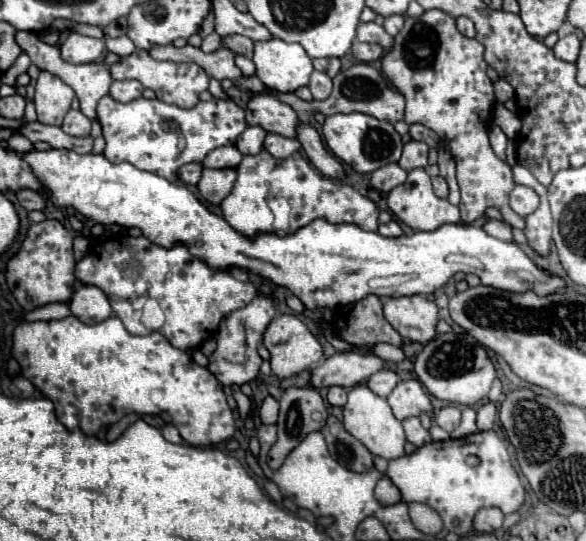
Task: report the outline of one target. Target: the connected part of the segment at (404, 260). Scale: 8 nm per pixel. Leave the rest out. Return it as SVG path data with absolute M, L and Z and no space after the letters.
M57 148L29 150L21 156L55 206L71 206L103 226L135 226L151 242L165 248L183 242L193 256L207 260L207 264L219 270L237 264L279 286L287 286L309 310L333 310L363 300L369 294L379 298L433 294L457 272L475 274L483 286L513 294L531 290L537 296L549 296L559 290L569 290L561 276L539 268L515 242L501 242L477 226L443 224L433 232L385 238L377 232L355 228L355 224L313 220L289 236L261 234L255 240L247 240L221 216L209 212L187 186L143 172L129 162L111 164L103 154L77 154Z

